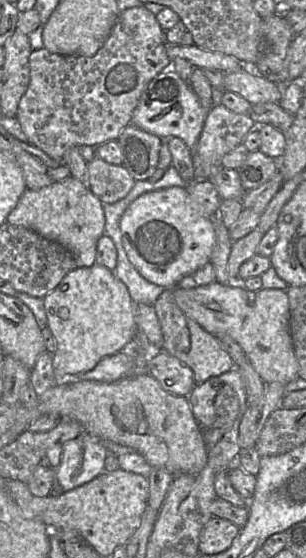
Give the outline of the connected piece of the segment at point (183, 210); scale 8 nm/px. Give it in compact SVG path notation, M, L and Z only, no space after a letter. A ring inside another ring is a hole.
M169 187L137 197L125 210L120 228L128 259L148 281L174 289L185 276L208 262L216 242L213 222L203 214L186 187Z

